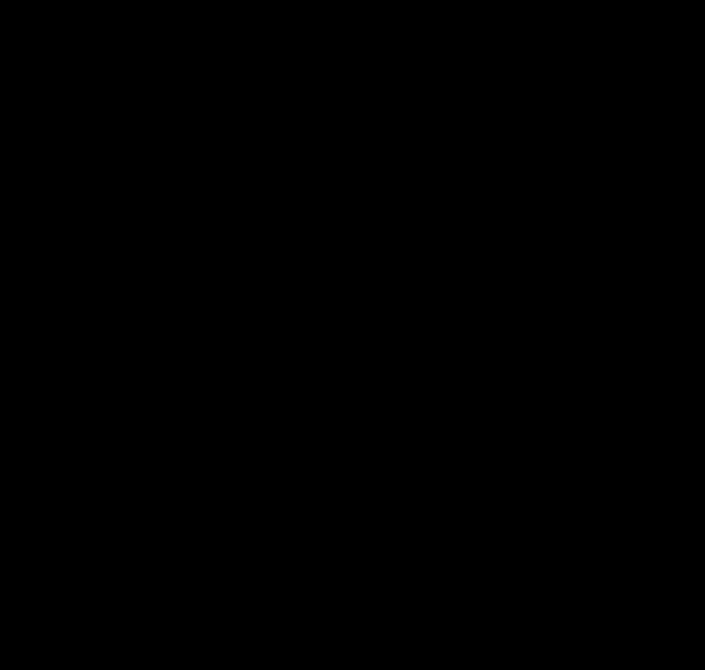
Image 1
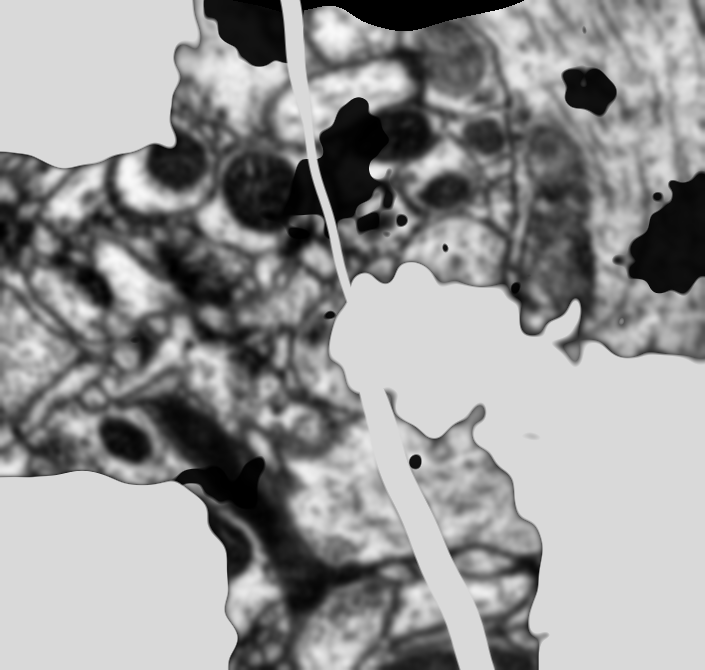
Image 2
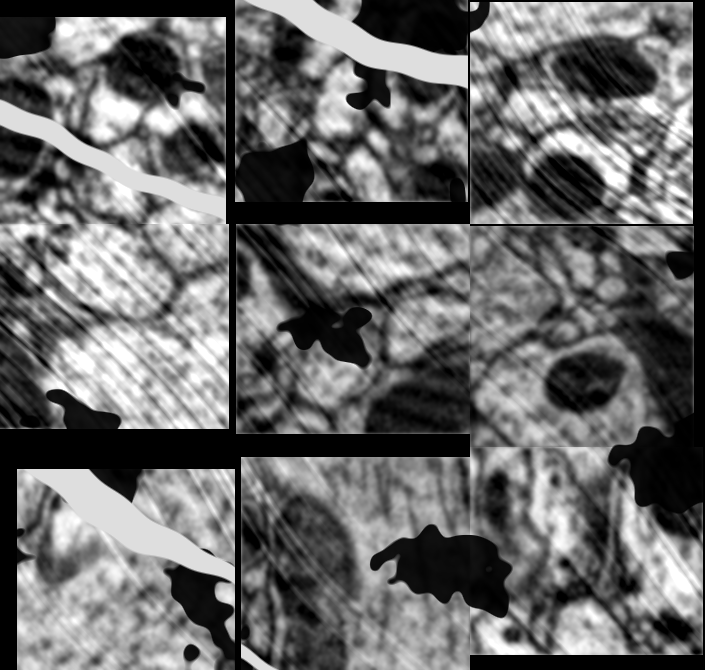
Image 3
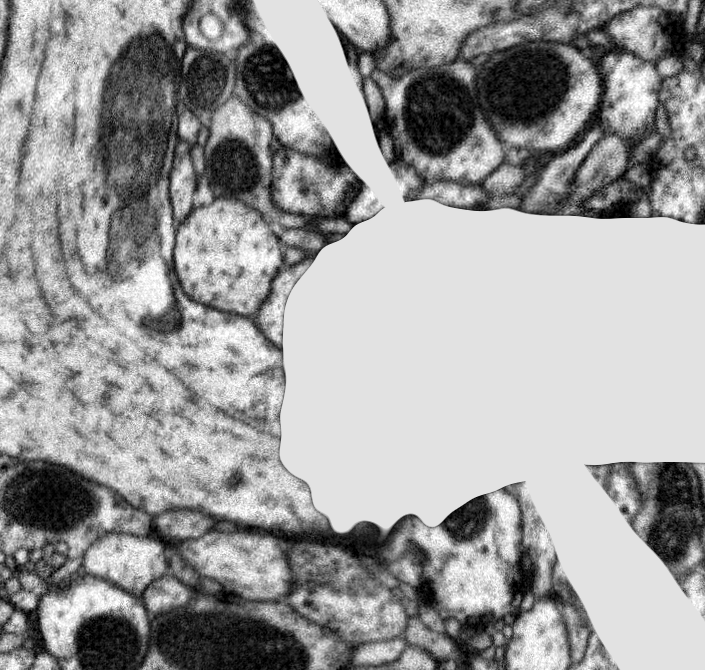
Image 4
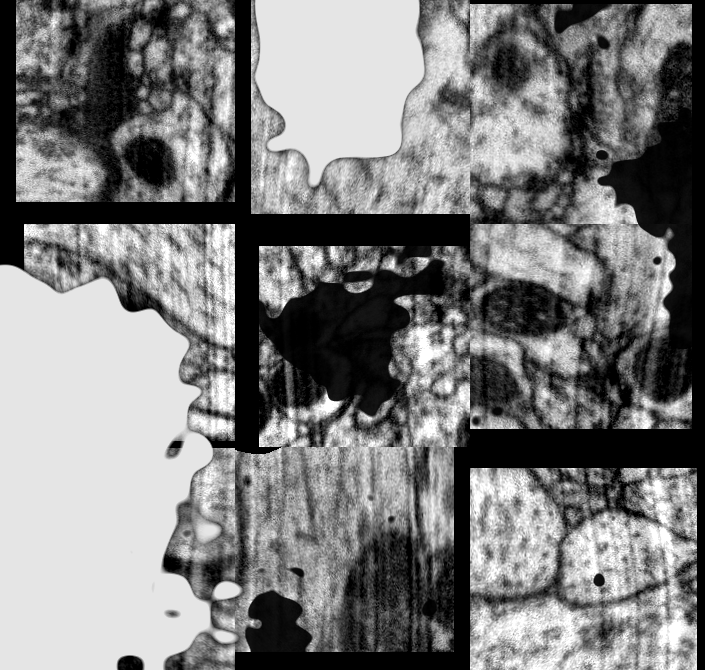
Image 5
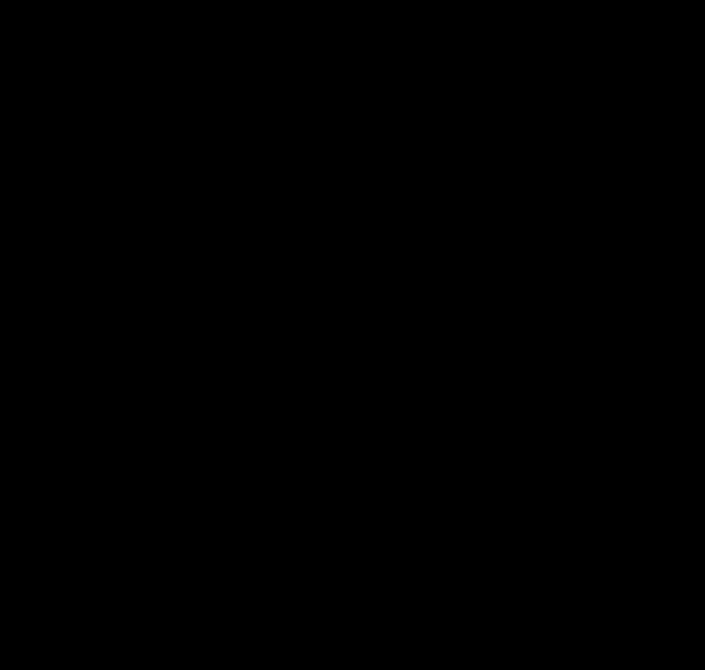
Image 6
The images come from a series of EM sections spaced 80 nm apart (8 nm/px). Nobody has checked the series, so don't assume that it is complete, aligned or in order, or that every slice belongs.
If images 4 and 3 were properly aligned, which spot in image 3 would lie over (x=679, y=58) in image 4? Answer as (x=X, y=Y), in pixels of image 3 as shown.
(x=294, y=69)

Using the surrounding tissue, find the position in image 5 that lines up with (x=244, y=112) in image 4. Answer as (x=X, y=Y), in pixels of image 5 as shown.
(x=495, y=336)

